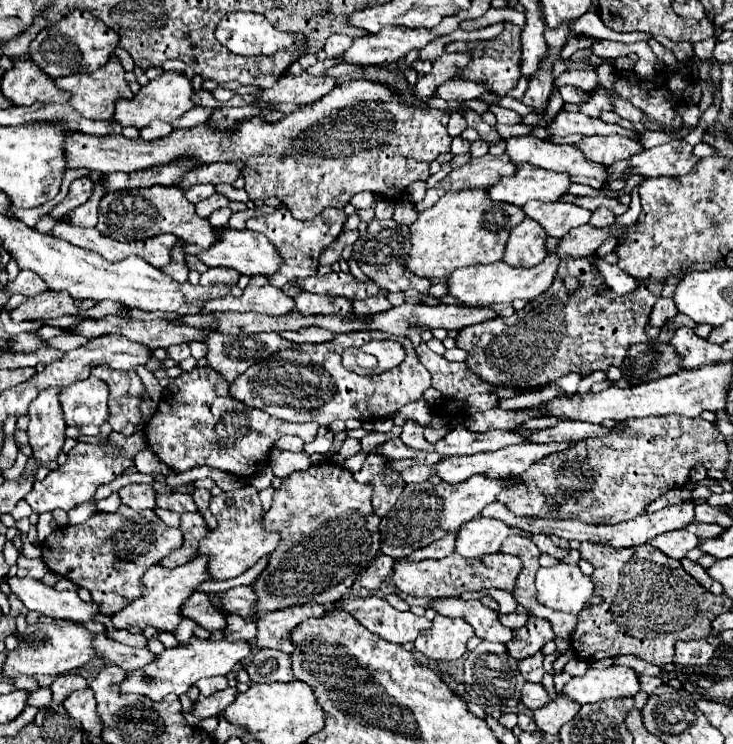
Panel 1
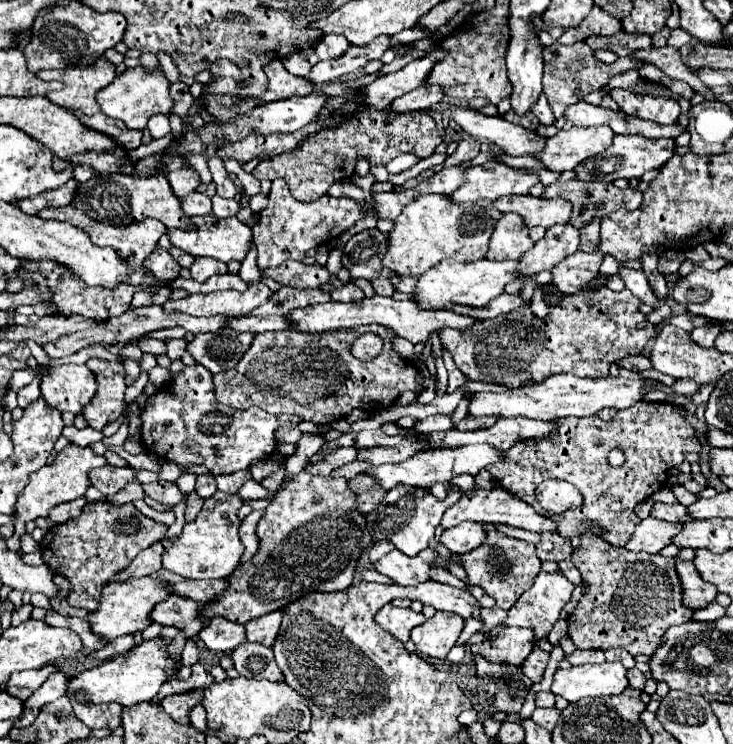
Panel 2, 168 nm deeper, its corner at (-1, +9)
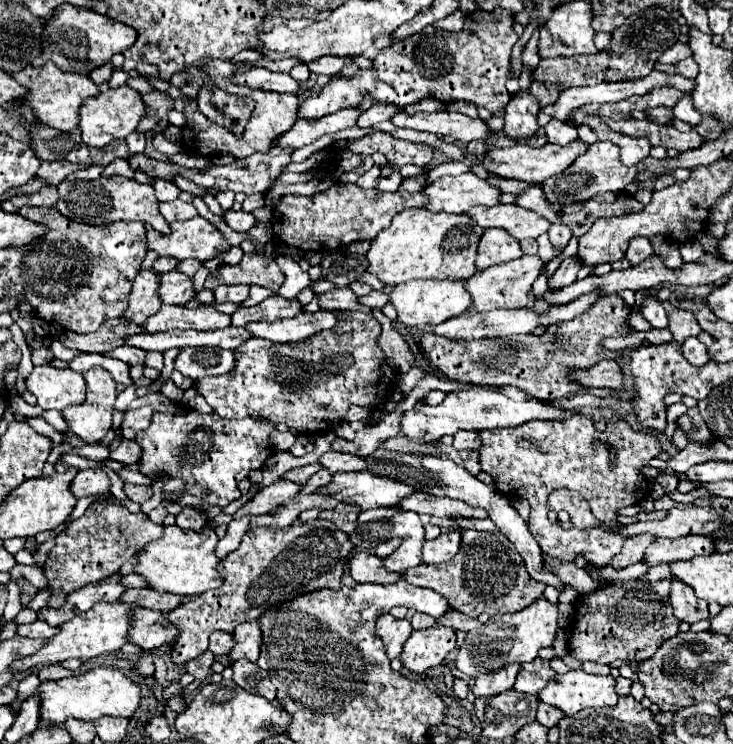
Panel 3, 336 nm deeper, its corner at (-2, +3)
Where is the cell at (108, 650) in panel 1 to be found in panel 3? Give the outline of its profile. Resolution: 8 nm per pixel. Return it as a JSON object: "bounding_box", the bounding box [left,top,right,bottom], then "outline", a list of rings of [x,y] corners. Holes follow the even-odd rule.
{"bounding_box":[18,620,58,638],"outline":[[[36,620],[32,624],[22,624],[18,626],[18,634],[20,636],[34,636],[34,638],[52,638],[52,634],[58,634],[58,626],[50,626],[44,620]]]}

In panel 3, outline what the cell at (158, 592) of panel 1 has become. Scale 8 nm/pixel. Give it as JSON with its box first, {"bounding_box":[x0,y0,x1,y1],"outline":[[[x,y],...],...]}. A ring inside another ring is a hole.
{"bounding_box":[16,602,138,670],"outline":[[[98,602],[92,610],[84,614],[76,614],[70,622],[64,622],[60,626],[62,630],[48,640],[48,646],[40,648],[36,654],[16,662],[16,670],[28,670],[28,668],[42,668],[50,664],[64,662],[68,658],[78,658],[82,662],[88,662],[94,656],[100,656],[104,652],[120,650],[128,640],[128,630],[132,628],[132,614],[138,608],[138,604],[124,604],[124,602]]]}

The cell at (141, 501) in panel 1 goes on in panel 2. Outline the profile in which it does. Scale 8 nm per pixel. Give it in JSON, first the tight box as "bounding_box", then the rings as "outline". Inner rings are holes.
{"bounding_box":[91,464,135,496],"outline":[[[107,464],[103,468],[91,470],[91,486],[97,488],[103,496],[113,496],[133,478],[135,478],[135,474],[129,466],[127,468],[115,468],[115,466]]]}

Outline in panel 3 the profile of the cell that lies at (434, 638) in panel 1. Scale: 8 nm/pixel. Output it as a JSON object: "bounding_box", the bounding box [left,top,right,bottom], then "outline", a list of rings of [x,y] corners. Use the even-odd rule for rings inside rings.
{"bounding_box":[400,624,456,674],"outline":[[[434,624],[426,630],[414,630],[406,640],[406,646],[400,654],[404,666],[416,674],[426,672],[428,668],[440,666],[442,660],[456,648],[456,630]]]}

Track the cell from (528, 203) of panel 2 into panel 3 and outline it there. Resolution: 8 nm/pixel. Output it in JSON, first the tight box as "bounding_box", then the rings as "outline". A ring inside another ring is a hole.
{"bounding_box":[468,204,550,240],"outline":[[[500,204],[500,206],[476,206],[476,210],[468,210],[472,220],[482,228],[504,228],[516,240],[538,238],[550,228],[550,222],[532,210],[526,210],[516,204]]]}

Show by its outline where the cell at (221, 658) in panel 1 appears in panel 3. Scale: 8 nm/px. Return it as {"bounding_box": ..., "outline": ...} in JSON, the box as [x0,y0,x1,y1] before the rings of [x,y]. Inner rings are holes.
{"bounding_box":[38,666,142,728],"outline":[[[106,666],[94,668],[86,674],[70,676],[56,682],[42,682],[38,688],[40,694],[40,724],[38,728],[50,728],[48,722],[64,722],[68,716],[78,720],[96,720],[100,716],[124,716],[130,718],[142,704],[142,690],[132,678],[128,678],[120,668]]]}

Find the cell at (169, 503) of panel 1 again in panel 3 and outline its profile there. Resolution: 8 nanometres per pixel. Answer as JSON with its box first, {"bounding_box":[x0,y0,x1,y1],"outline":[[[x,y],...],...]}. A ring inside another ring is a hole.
{"bounding_box":[124,484,152,504],"outline":[[[128,484],[128,486],[124,486],[124,492],[128,494],[128,498],[130,498],[132,502],[144,504],[144,502],[152,496],[152,486],[136,486],[136,484]]]}

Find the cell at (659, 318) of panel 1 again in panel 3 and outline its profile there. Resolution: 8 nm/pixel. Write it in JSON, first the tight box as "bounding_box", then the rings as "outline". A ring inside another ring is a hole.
{"bounding_box":[626,238,654,266],"outline":[[[634,238],[634,240],[632,240],[632,246],[628,248],[628,254],[626,254],[628,262],[630,262],[632,266],[638,266],[640,262],[648,260],[650,256],[654,256],[654,250],[652,250],[650,240],[648,240],[648,238]]]}

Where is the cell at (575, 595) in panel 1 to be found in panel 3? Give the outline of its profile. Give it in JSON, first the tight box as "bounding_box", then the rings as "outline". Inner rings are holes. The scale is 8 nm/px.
{"bounding_box":[456,596,558,684],"outline":[[[540,596],[532,606],[504,616],[492,616],[486,624],[476,630],[470,630],[464,646],[456,656],[456,668],[464,674],[468,684],[472,684],[474,676],[484,670],[496,670],[508,662],[524,664],[532,662],[538,656],[538,650],[544,646],[552,646],[558,628],[558,604],[552,604],[548,598]]]}

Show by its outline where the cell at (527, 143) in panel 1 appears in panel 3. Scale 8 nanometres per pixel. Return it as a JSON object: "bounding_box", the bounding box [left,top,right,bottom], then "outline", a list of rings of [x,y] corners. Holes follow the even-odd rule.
{"bounding_box":[392,112,492,144],"outline":[[[400,112],[392,122],[400,128],[414,128],[414,130],[424,130],[424,132],[434,132],[438,136],[452,136],[464,144],[472,140],[488,140],[492,138],[492,130],[488,128],[486,122],[480,118],[470,118],[460,112],[436,112],[436,114],[414,114],[408,116],[406,112]]]}

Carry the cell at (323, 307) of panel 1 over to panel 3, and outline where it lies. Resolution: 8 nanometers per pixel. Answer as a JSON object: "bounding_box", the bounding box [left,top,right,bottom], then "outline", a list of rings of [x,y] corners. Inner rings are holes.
{"bounding_box":[232,294,304,326],"outline":[[[272,294],[264,302],[250,306],[250,308],[240,308],[232,314],[232,324],[234,326],[246,326],[250,322],[274,322],[276,318],[294,318],[296,314],[302,314],[304,306],[294,298],[282,298],[278,294]]]}

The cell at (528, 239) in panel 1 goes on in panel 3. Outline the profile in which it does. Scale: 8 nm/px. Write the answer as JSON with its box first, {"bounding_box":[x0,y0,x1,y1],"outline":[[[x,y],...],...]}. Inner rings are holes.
{"bounding_box":[476,228,522,270],"outline":[[[488,228],[484,232],[484,236],[480,238],[476,266],[478,266],[478,270],[486,270],[490,266],[504,264],[504,262],[520,258],[520,256],[522,256],[522,248],[516,238],[512,238],[506,230]]]}

